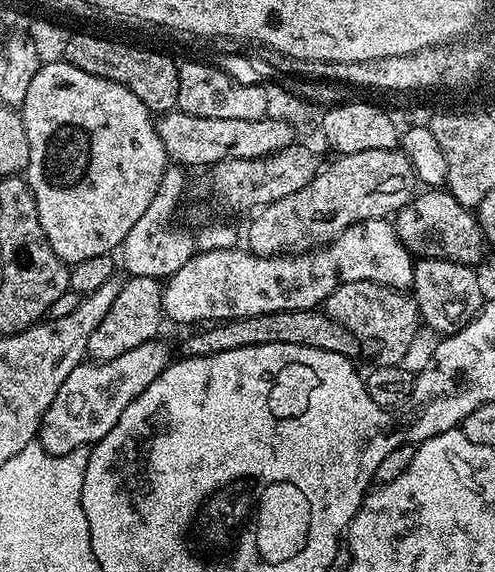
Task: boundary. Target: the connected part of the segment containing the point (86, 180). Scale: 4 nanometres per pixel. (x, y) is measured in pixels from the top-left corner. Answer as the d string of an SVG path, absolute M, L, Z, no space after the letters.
M56 58L53 64L41 63L26 90L19 114L26 126L30 150L26 179L34 194L38 222L42 222L54 254L71 266L86 258L115 253L138 218L146 213L163 170L170 163L162 138L158 138L153 113L126 86L94 78L94 74L86 74L86 70Z

